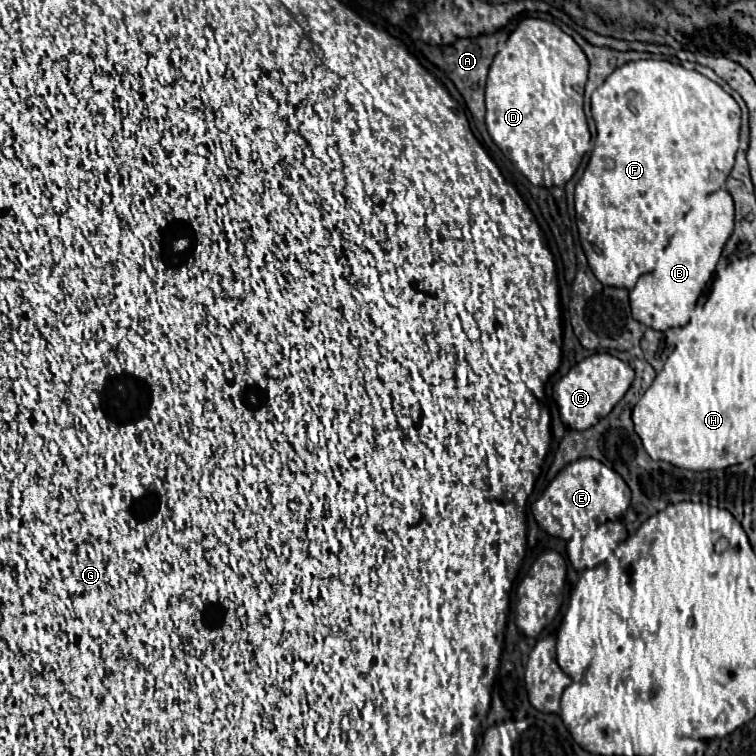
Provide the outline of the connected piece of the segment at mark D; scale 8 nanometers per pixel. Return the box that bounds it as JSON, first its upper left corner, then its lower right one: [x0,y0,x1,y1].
[484,18,591,186]

